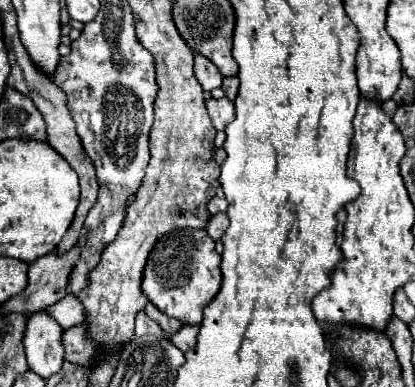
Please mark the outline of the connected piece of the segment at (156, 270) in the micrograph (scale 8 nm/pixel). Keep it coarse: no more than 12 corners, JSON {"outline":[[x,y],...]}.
{"outline":[[182,228],[154,244],[148,300],[200,324],[218,294],[220,254],[206,230]]}

